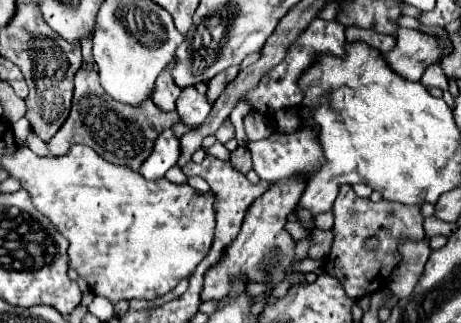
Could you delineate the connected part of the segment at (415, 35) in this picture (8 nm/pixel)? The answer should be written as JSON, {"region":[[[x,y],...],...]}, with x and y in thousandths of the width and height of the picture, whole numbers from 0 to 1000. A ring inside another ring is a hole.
{"region":[[[866,87],[861,136],[848,161],[831,167],[844,211],[879,248],[909,254],[922,211],[957,186],[957,142],[931,105],[892,87]]]}

